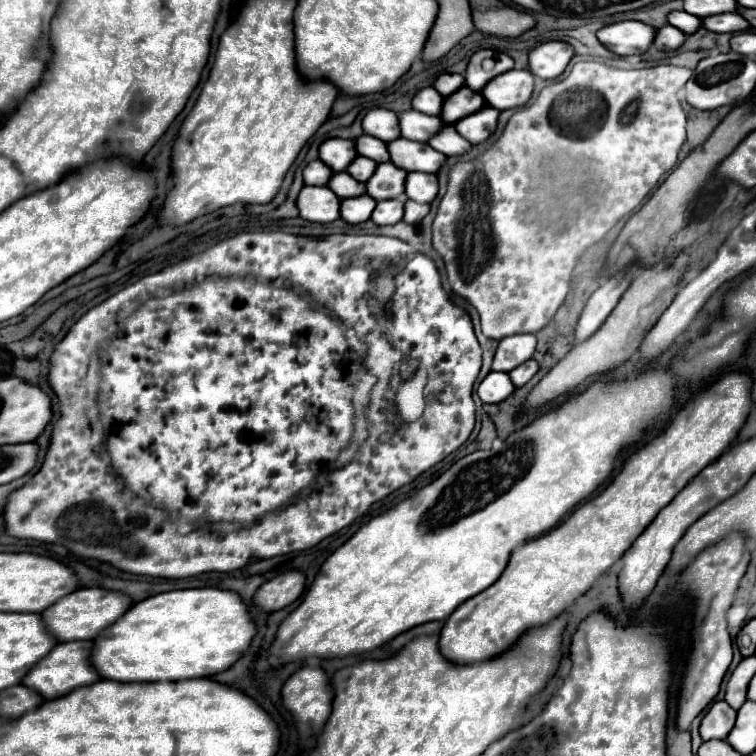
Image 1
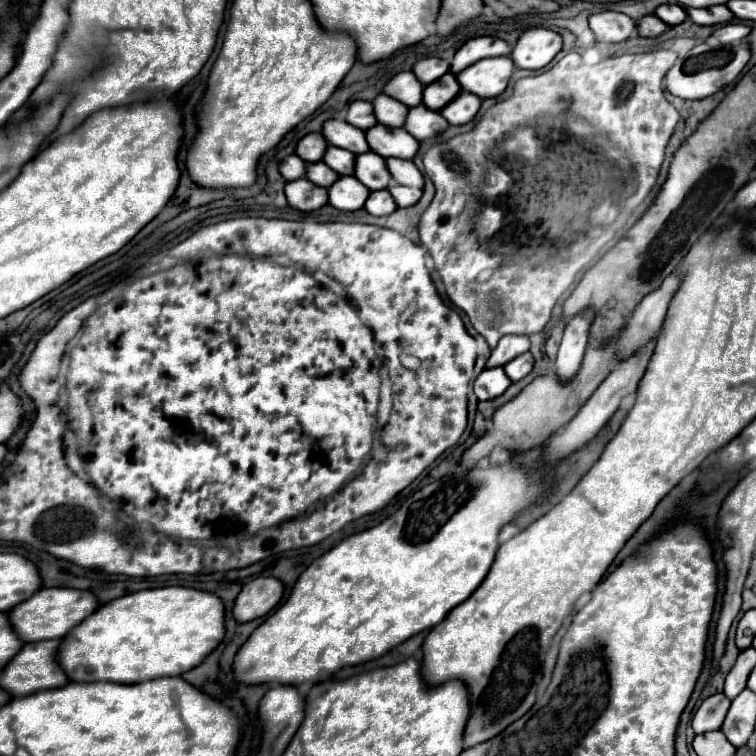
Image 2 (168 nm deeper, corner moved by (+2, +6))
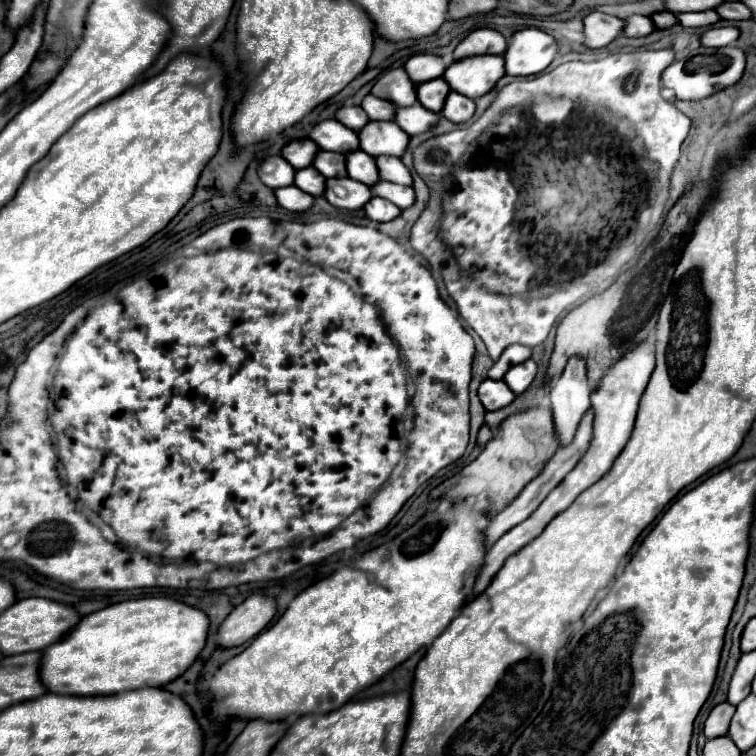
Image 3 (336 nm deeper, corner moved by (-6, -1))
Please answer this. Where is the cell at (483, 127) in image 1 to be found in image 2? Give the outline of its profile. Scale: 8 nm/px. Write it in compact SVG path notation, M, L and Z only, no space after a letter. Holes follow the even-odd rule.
M462 91L452 101L452 105L446 105L442 115L448 119L450 125L466 125L476 117L476 113L480 111L480 105L482 105L480 97L468 93L468 91Z

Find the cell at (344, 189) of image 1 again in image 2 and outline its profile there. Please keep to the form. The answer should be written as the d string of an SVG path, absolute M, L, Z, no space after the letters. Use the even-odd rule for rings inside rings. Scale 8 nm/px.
M318 161L318 163L312 163L312 165L308 167L306 179L310 179L312 183L316 183L316 185L320 185L320 187L326 187L326 189L328 189L334 181L338 181L338 179L340 179L340 175L338 175L334 169L330 169L326 163Z

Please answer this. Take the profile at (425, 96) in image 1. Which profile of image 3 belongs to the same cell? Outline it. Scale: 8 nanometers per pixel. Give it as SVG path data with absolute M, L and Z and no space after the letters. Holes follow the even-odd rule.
M396 68L386 72L384 76L380 76L376 80L376 84L372 86L374 96L388 100L396 106L412 106L416 104L416 88L412 84L412 80L408 80L408 74L404 72L404 68Z

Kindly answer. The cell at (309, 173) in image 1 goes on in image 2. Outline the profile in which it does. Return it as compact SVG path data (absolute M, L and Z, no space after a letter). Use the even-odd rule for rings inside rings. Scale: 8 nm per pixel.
M296 155L286 157L286 159L284 159L284 163L280 165L280 173L282 173L288 181L294 181L294 179L304 177L306 169L308 169L308 163L306 163L304 159L296 157Z

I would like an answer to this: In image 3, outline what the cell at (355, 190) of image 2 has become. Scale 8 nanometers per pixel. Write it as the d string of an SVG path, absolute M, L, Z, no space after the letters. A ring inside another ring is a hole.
M330 178L326 180L324 198L336 208L358 210L372 198L372 190L352 178Z

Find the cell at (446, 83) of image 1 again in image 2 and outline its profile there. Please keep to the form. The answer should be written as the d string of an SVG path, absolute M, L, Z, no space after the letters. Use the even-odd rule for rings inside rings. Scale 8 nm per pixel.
M430 57L430 59L422 59L414 65L414 73L416 77L424 83L430 85L432 81L438 81L442 75L446 75L450 71L450 63L438 57Z

